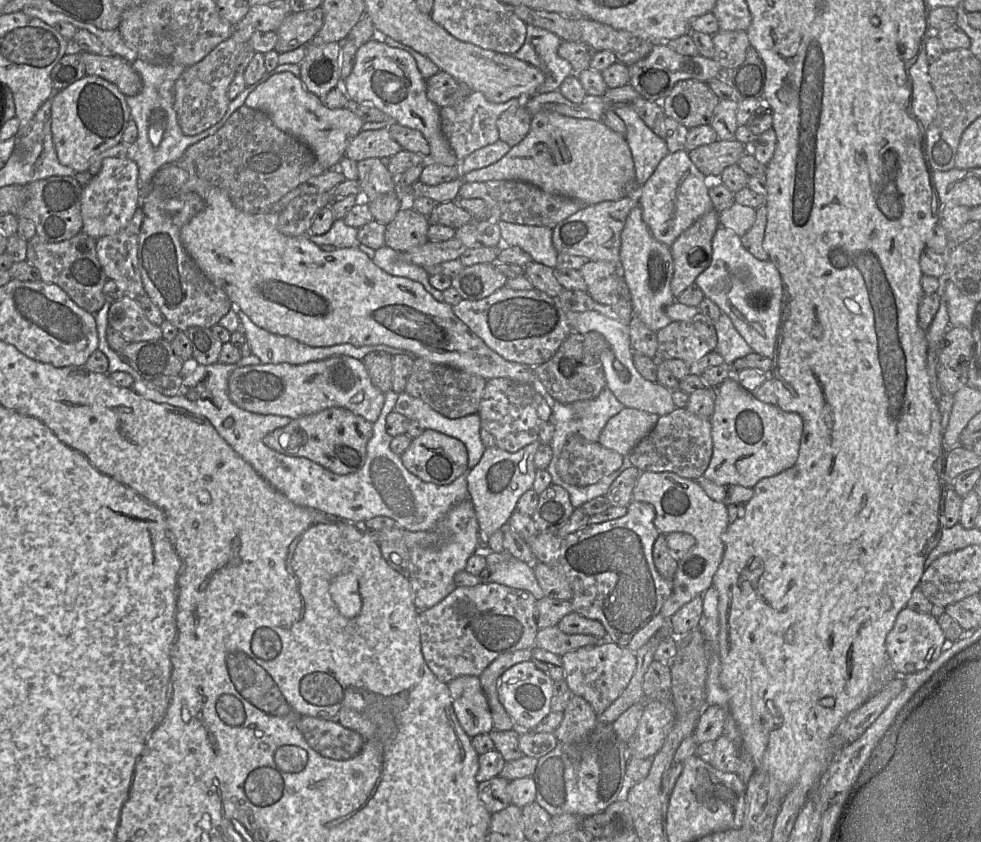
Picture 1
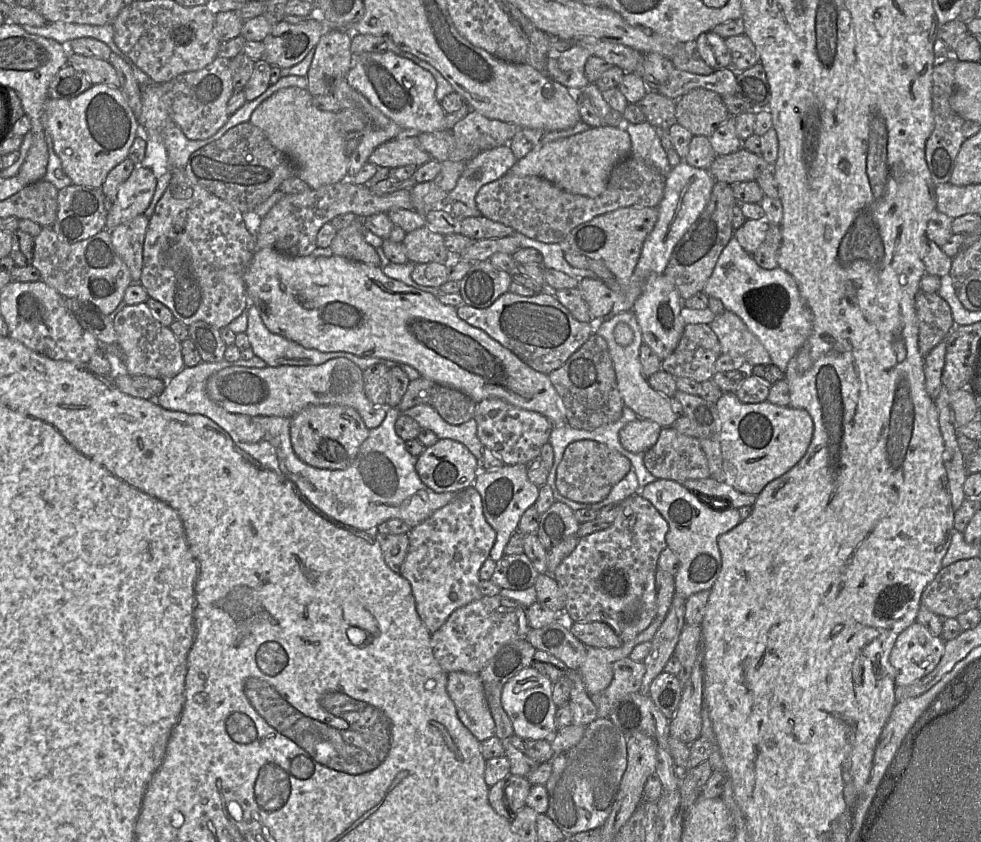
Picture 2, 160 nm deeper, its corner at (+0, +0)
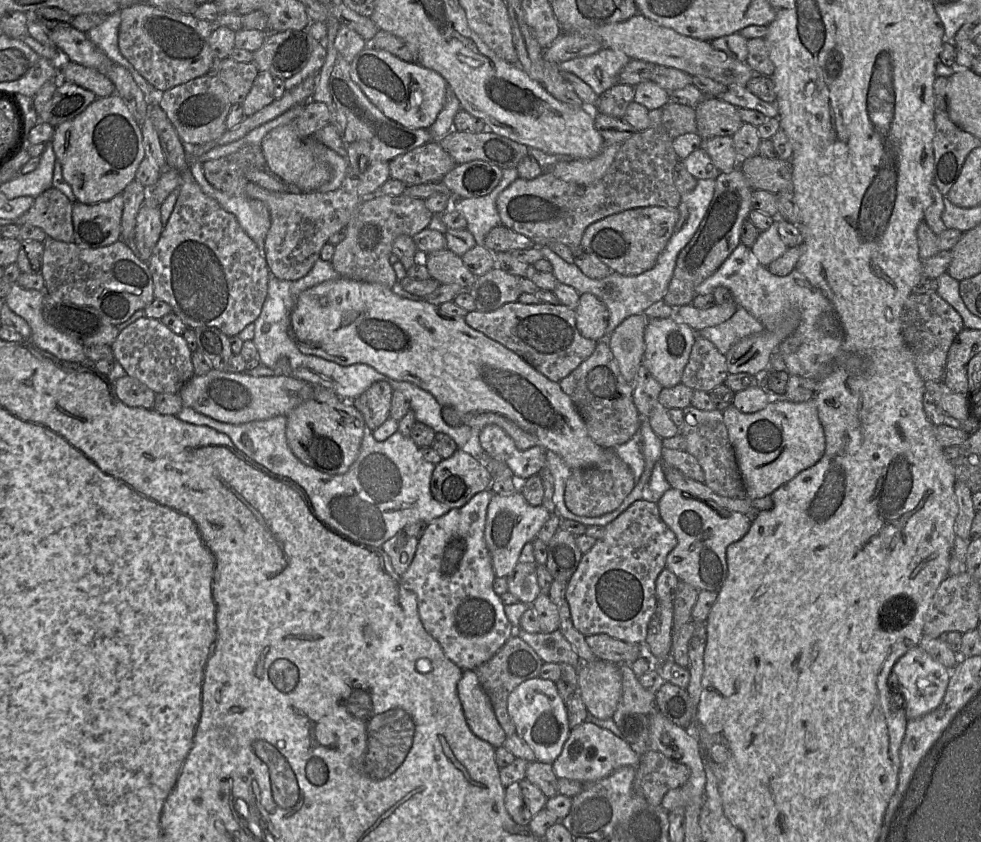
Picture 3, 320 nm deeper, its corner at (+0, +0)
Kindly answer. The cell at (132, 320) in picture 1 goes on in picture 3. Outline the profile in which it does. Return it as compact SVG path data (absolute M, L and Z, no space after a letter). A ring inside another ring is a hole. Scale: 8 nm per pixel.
M146 316L137 319L119 332L111 349L127 375L138 379L155 393L178 393L194 375L192 351L186 341L158 319Z

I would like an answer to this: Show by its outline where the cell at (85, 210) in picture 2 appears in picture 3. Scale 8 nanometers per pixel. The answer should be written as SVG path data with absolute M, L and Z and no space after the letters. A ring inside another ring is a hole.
M122 194L96 204L73 202L73 243L81 247L99 248L119 241L123 207Z

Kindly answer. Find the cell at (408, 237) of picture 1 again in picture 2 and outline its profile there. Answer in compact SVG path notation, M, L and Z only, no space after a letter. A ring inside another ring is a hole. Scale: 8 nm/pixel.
M427 225L406 233L402 245L404 246L408 261L415 264L437 262L449 266L454 261L450 261L450 252L444 245L444 236L433 232Z

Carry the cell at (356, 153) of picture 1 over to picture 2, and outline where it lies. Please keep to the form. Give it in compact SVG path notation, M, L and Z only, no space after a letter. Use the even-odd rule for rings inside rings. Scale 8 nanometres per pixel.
M405 134L378 146L369 156L368 163L373 163L377 167L387 167L392 169L407 165L418 167L431 159L431 156L419 144L416 134Z

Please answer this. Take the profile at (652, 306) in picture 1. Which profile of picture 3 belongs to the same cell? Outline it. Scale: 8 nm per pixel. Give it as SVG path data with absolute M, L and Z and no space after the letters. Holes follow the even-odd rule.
M673 317L647 319L642 364L663 388L674 387L681 382L695 339L696 332Z

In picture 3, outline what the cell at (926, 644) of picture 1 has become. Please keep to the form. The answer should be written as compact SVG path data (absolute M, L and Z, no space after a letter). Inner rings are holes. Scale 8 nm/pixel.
M920 646L911 648L896 661L892 668L890 689L894 683L897 689L893 695L893 705L904 709L907 721L932 712L943 700L949 683L950 672Z

